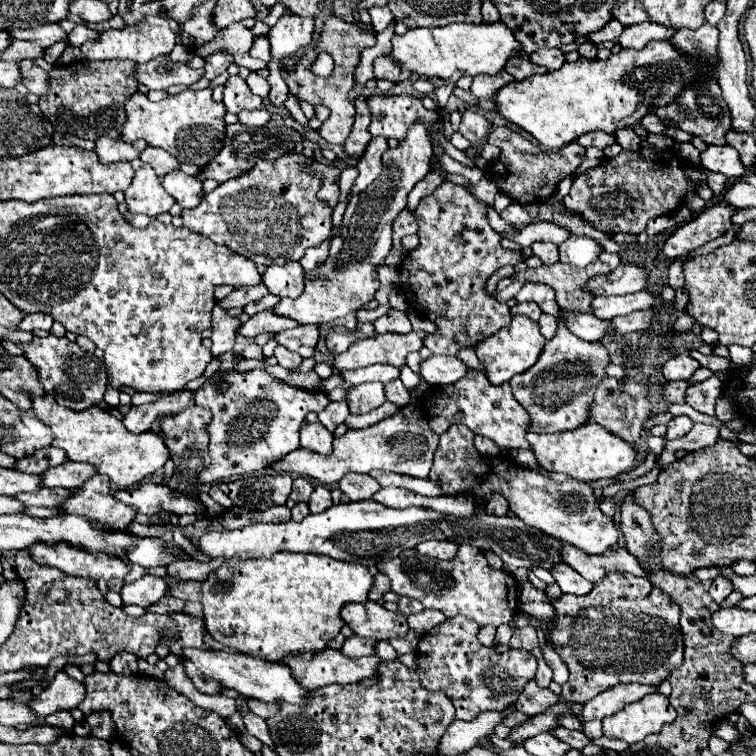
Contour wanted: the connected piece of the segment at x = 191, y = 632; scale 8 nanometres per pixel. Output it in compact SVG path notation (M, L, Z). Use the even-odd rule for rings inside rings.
M173 614L173 618L177 620L177 626L179 626L179 634L181 638L173 644L169 644L169 650L177 656L181 656L181 648L183 646L197 646L201 650L208 650L205 644L203 644L203 632L205 632L205 626L203 626L203 620L201 618L193 618L193 616L187 616L187 614Z

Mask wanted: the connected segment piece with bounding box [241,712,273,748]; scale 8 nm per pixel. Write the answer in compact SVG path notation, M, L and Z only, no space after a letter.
M241 712L241 718L243 718L243 724L245 724L249 734L253 734L257 740L261 740L263 744L273 748L273 740L269 736L269 728L267 728L267 724L265 724L265 720L261 716L255 716L253 712Z

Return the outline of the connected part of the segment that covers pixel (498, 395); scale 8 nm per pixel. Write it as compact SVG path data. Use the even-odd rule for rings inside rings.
M469 370L467 376L463 376L461 380L445 386L445 388L433 388L431 396L421 398L419 410L437 434L445 434L451 424L463 422L475 434L493 440L501 448L511 448L511 450L527 450L529 448L529 442L525 440L527 426L529 426L529 414L513 398L509 384L493 386L487 380L487 376L479 370Z

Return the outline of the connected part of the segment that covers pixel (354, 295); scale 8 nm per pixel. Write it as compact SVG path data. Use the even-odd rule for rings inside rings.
M413 122L407 130L407 136L399 140L395 148L387 148L383 152L383 172L379 178L359 194L359 202L355 214L351 216L349 234L343 242L339 258L329 258L319 264L317 270L305 272L303 294L295 300L279 300L273 308L277 316L287 316L299 324L325 324L353 314L373 300L373 294L379 288L377 264L383 264L391 250L391 224L397 218L397 212L405 208L407 194L431 170L431 156L433 146L425 124Z

